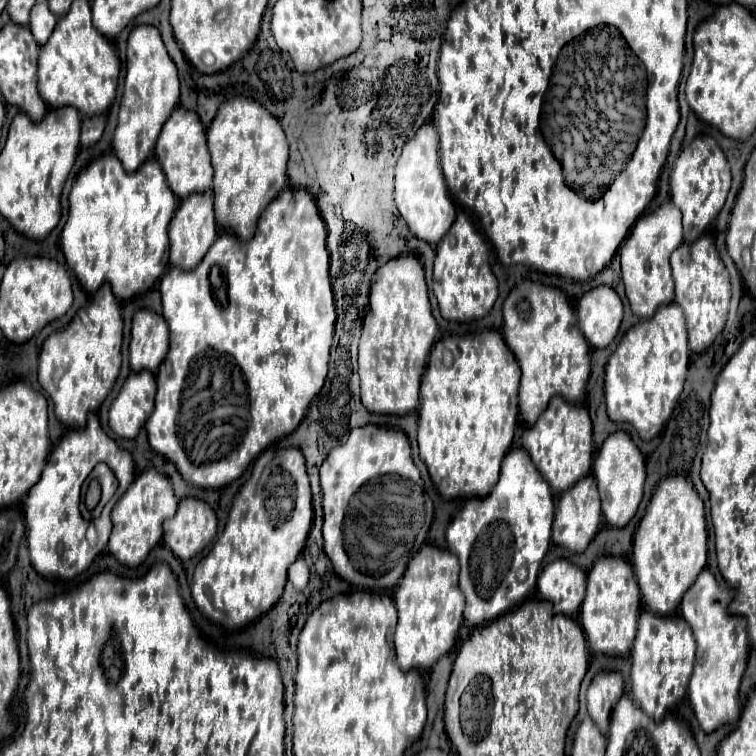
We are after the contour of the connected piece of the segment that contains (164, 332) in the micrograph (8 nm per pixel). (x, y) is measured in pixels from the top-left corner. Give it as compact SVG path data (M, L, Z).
M139 309L133 315L133 331L129 343L133 371L157 371L169 349L169 329L165 317L151 309Z

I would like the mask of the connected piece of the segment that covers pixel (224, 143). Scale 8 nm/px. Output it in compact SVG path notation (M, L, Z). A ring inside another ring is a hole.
M233 97L225 101L207 129L207 145L213 165L215 217L221 227L231 229L239 239L249 239L263 209L287 185L287 139L281 123L251 97Z

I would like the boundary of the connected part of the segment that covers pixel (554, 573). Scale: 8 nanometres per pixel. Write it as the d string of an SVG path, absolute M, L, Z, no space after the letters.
M557 559L543 567L537 581L541 599L553 603L557 613L577 615L585 597L585 571L567 559Z

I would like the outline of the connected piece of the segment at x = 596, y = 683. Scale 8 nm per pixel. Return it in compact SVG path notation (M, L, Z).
M601 671L593 677L587 689L587 711L599 731L607 735L609 719L615 703L623 695L623 677L619 671Z

